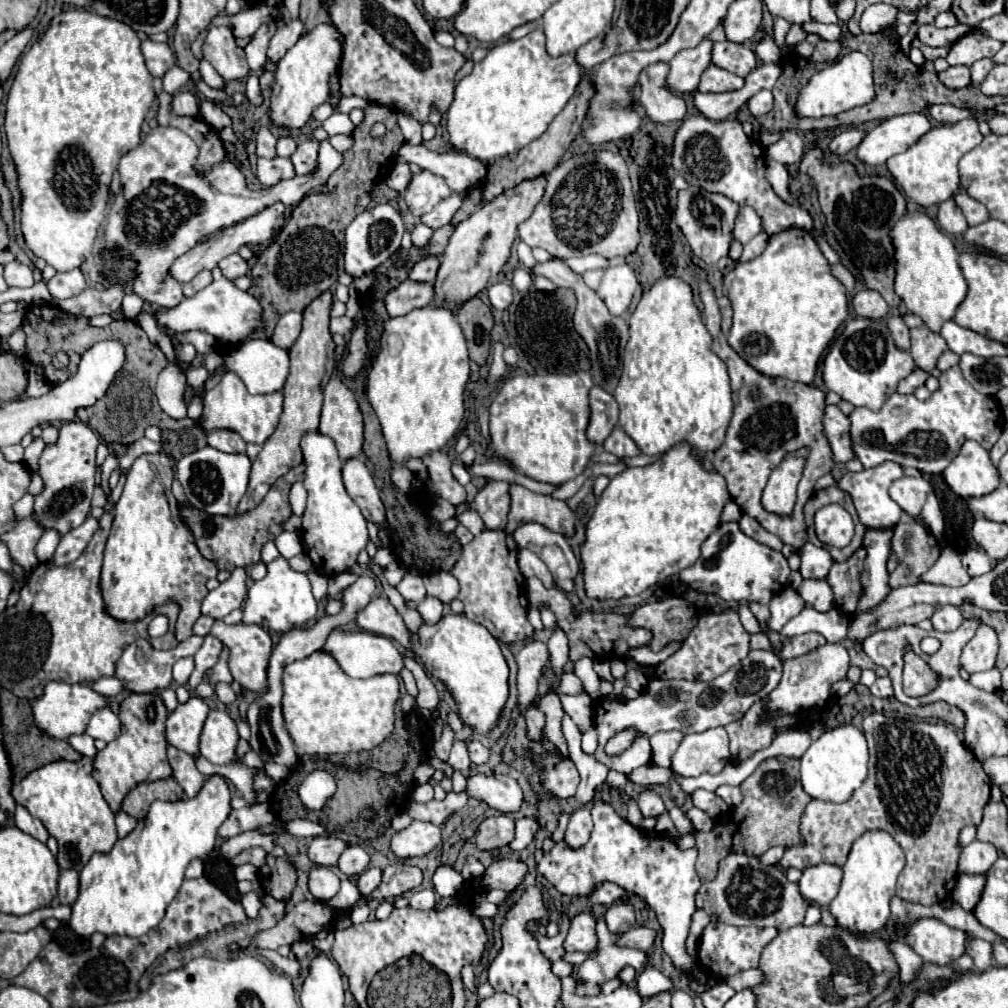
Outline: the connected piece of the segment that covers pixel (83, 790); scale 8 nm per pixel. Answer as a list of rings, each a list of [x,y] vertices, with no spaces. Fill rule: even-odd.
[[[81,756],[75,762],[57,760],[29,772],[21,782],[13,785],[11,794],[16,802],[25,806],[31,816],[39,818],[49,834],[59,844],[59,868],[81,868],[95,852],[109,852],[117,840],[115,814],[105,802],[99,784],[91,776],[93,760]]]

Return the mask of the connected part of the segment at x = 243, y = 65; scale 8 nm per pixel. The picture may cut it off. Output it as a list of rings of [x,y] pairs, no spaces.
[[[211,26],[203,42],[203,58],[225,80],[243,80],[249,74],[245,52],[235,44],[235,36],[227,26]]]

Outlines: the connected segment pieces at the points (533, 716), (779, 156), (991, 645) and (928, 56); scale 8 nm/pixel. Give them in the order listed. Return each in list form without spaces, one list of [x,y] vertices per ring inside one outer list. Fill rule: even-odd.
[[[537,708],[527,710],[527,734],[531,740],[543,740],[541,728],[545,724],[545,716]]]
[[[795,130],[781,132],[781,138],[767,148],[767,156],[781,164],[797,164],[803,156],[803,140]]]
[[[981,624],[977,628],[977,634],[967,642],[961,654],[961,666],[967,672],[983,672],[991,670],[995,666],[997,658],[997,632],[991,626]]]
[[[917,38],[913,40],[913,46],[917,46],[921,52],[923,52],[923,56],[925,56],[925,60],[935,60],[935,58],[945,58],[947,56],[947,52],[949,52],[949,48],[945,48],[945,46],[941,46],[941,48],[931,48],[931,46],[925,46],[925,44],[921,44]]]

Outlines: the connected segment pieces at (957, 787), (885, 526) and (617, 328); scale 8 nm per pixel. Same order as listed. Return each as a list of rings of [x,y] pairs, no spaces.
[[[869,714],[863,720],[863,734],[869,742],[869,776],[859,790],[853,792],[851,800],[843,804],[811,800],[801,816],[801,834],[805,838],[805,846],[789,848],[787,860],[783,856],[783,868],[799,868],[805,870],[809,866],[831,862],[843,866],[851,852],[853,842],[871,830],[885,830],[893,836],[893,840],[903,848],[907,856],[907,864],[897,880],[897,896],[903,900],[919,902],[923,906],[941,904],[951,896],[957,884],[957,866],[959,866],[959,832],[967,824],[979,824],[983,816],[983,806],[989,800],[991,780],[985,774],[981,762],[975,754],[965,746],[953,726],[943,722],[913,722],[903,718],[889,718],[885,714]]]
[[[883,462],[875,468],[865,468],[861,472],[847,472],[841,480],[837,480],[837,488],[839,490],[845,490],[851,494],[853,498],[853,504],[855,504],[855,510],[859,514],[859,520],[865,528],[871,528],[871,530],[889,530],[893,528],[897,522],[899,522],[899,516],[901,516],[901,508],[897,502],[891,500],[889,496],[889,484],[893,480],[897,480],[899,476],[903,476],[903,468],[895,462]]]
[[[549,260],[549,262],[543,262],[543,264],[537,264],[533,268],[533,274],[539,274],[539,276],[545,276],[549,280],[553,280],[557,286],[561,288],[571,288],[577,296],[577,310],[575,310],[575,330],[583,336],[583,340],[587,342],[589,350],[591,350],[591,374],[593,374],[593,382],[595,386],[603,388],[605,392],[613,394],[617,384],[619,384],[619,378],[621,378],[621,368],[623,368],[623,350],[625,350],[625,344],[627,344],[627,338],[629,338],[629,324],[625,318],[617,318],[613,316],[605,302],[597,296],[595,290],[591,290],[583,278],[579,274],[575,274],[573,270],[569,270],[563,262],[559,260]]]

